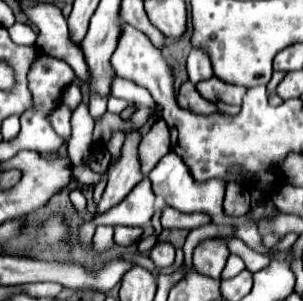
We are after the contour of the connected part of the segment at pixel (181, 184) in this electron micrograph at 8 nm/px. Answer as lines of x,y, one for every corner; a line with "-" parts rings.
175,152
165,154
159,164
149,172
149,180
151,180
151,188
155,192
155,196
163,198
167,206
177,208
179,212
205,212
211,216
211,220
215,224
233,224
237,226
237,236
253,250
267,254
267,248
261,246
261,236
259,232
255,232
255,228
251,228
251,224
247,224
247,216
243,218
229,218
223,214
223,196
225,196
225,182
215,178
215,180
205,180
205,182
197,182
187,164
181,160
181,156
177,156

